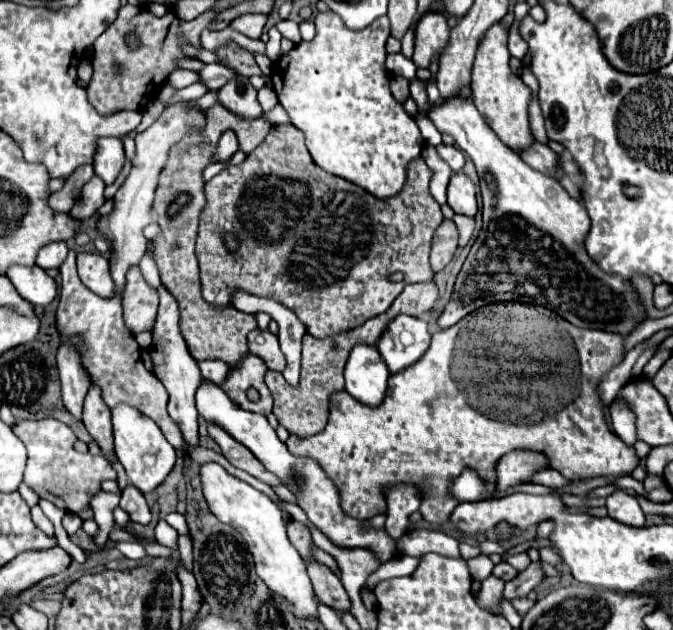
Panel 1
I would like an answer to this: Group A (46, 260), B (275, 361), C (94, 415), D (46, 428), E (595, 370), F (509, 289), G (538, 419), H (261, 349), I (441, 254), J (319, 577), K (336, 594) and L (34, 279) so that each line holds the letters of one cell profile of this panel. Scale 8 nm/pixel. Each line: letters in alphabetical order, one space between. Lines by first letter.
A
B H
C
D
E G
F
I
J K
L

